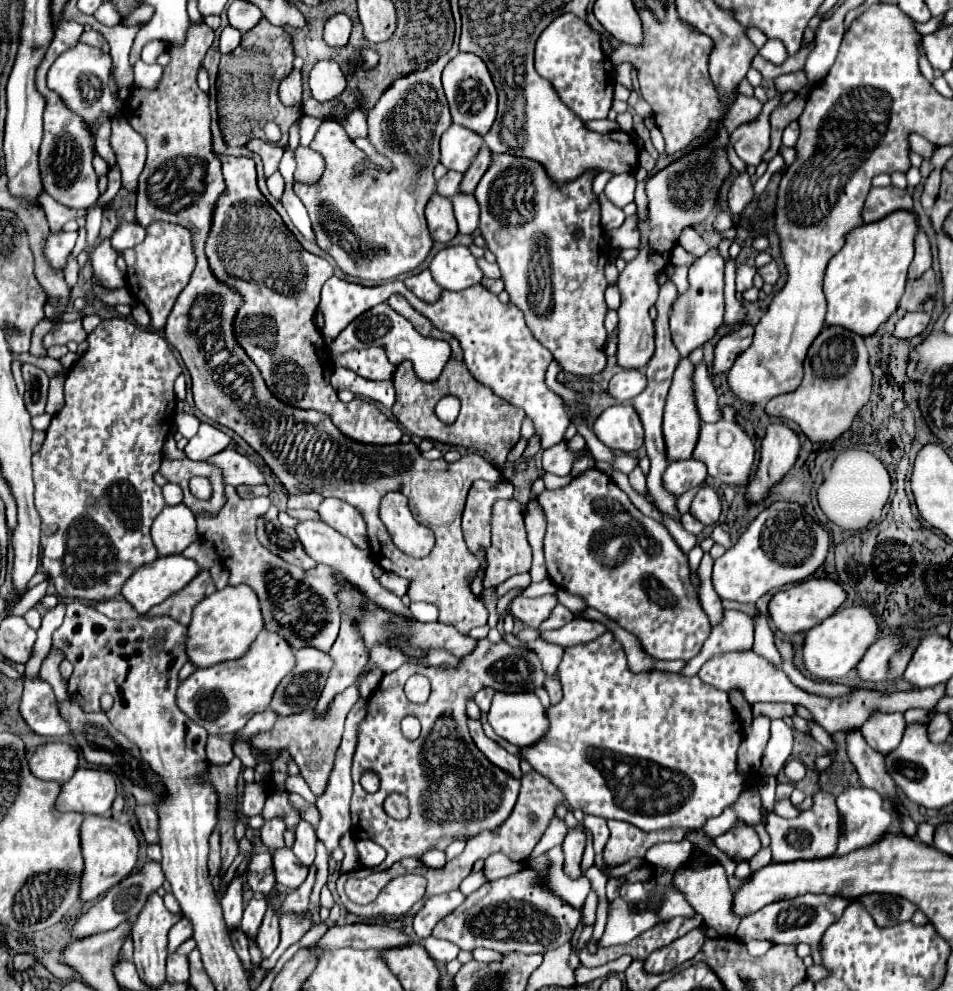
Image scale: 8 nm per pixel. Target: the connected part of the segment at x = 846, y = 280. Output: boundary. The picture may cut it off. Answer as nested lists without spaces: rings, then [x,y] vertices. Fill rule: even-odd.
[[[909,210],[891,212],[873,224],[861,224],[845,236],[845,246],[827,266],[823,292],[827,298],[827,324],[839,324],[861,336],[871,336],[895,312],[907,282],[907,268],[915,252],[919,216]]]

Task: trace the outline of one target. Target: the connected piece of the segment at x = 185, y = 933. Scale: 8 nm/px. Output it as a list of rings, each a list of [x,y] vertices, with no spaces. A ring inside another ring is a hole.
[[[181,918],[168,933],[168,954],[176,952],[177,948],[192,937],[192,925],[187,918]]]

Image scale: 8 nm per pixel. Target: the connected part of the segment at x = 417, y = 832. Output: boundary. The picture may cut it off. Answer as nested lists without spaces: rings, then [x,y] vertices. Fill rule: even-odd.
[[[477,640],[477,646],[471,654],[459,658],[457,666],[447,666],[447,664],[439,664],[435,668],[423,668],[423,666],[411,666],[411,664],[403,664],[399,670],[385,674],[385,678],[381,680],[377,692],[373,692],[373,702],[367,708],[365,718],[359,722],[357,728],[357,748],[355,748],[355,756],[352,762],[352,780],[355,784],[355,790],[351,798],[351,834],[355,834],[357,838],[369,838],[375,844],[383,846],[387,850],[387,858],[383,864],[379,864],[377,868],[367,868],[367,870],[353,870],[353,872],[343,872],[337,878],[337,892],[341,896],[343,906],[357,916],[363,918],[377,918],[377,916],[395,916],[401,918],[405,916],[415,902],[419,902],[425,894],[425,884],[421,884],[421,876],[401,876],[395,878],[387,884],[387,888],[383,888],[383,892],[379,894],[379,898],[367,906],[357,906],[355,902],[351,902],[345,894],[343,894],[343,884],[349,876],[355,878],[365,878],[377,870],[387,870],[393,862],[399,862],[403,858],[421,858],[421,854],[425,854],[427,850],[445,850],[451,842],[455,840],[469,840],[479,832],[485,830],[493,830],[499,828],[511,814],[515,802],[517,802],[517,794],[519,794],[519,780],[513,778],[511,774],[503,772],[501,768],[497,768],[495,764],[489,764],[489,760],[483,756],[483,752],[479,752],[479,748],[475,746],[475,742],[469,736],[467,730],[467,714],[465,714],[465,700],[469,696],[473,696],[477,690],[489,686],[489,684],[497,684],[497,690],[501,692],[529,692],[535,690],[539,686],[543,686],[545,680],[545,672],[541,668],[539,658],[533,652],[525,652],[521,648],[513,648],[507,642],[499,642],[499,644],[491,644],[489,640]],[[413,674],[423,674],[429,678],[431,682],[431,696],[427,700],[427,704],[413,704],[407,700],[403,686],[407,682],[409,676]],[[407,714],[415,714],[419,718],[419,722],[423,724],[421,736],[417,740],[407,740],[401,734],[401,718]],[[365,772],[375,772],[379,776],[379,790],[375,794],[367,794],[361,786],[361,776]],[[389,794],[403,794],[405,798],[409,798],[409,818],[405,820],[393,820],[385,814],[383,810],[383,802]]]

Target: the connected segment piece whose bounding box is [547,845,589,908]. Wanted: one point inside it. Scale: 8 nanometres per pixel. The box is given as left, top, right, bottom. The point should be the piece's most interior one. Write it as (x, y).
(574, 892)

